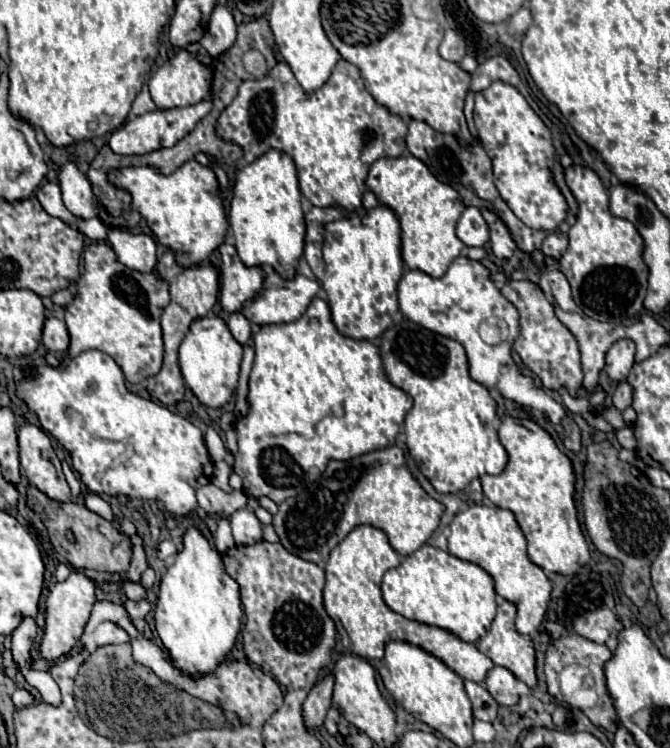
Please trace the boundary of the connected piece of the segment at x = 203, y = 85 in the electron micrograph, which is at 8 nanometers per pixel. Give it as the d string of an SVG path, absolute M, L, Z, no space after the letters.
M180 51L168 59L148 81L156 109L188 107L208 95L210 71L200 65L192 52Z

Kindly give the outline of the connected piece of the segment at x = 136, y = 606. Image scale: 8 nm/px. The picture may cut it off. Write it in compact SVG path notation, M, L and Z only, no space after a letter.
M126 599L124 603L130 619L140 619L144 617L148 611L150 611L150 603L146 599L140 599L140 601L132 601L132 599Z

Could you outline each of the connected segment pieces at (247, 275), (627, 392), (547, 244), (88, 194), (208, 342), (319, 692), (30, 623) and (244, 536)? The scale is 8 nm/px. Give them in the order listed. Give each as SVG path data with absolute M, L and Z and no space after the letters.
M220 245L220 305L230 313L238 313L244 301L256 297L262 289L262 269L244 267L234 245Z
M622 381L622 383L618 385L618 389L614 391L612 403L614 403L614 407L616 407L618 411L624 411L624 409L632 403L632 387L630 387L626 381Z
M552 231L546 235L544 243L542 243L542 253L548 257L560 257L568 247L568 235L562 231Z
M68 163L60 171L60 189L66 209L80 219L98 217L98 199L92 193L88 177L78 171L76 165Z
M204 317L192 323L190 333L180 345L180 371L186 385L204 407L220 409L232 399L238 385L242 363L242 345L232 337L226 323L218 317Z
M326 675L320 683L312 687L302 705L302 717L308 731L316 731L324 725L324 717L330 709L330 699L332 699L332 677Z
M30 617L22 619L20 627L12 633L12 659L20 669L26 667L30 661L30 653L36 645L36 633L38 633L38 627Z
M240 509L230 515L230 525L232 525L232 535L236 545L254 545L256 541L262 539L262 529L260 521L256 519L254 511L250 509Z

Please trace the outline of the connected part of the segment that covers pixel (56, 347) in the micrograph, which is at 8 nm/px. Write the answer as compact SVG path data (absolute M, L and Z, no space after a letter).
M46 319L44 331L42 331L42 343L52 353L66 353L70 345L70 333L60 319Z

